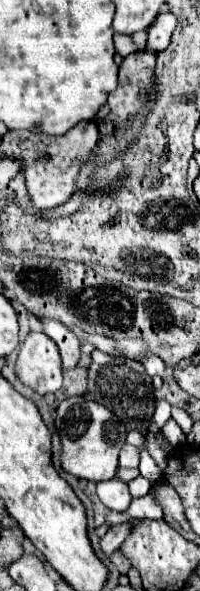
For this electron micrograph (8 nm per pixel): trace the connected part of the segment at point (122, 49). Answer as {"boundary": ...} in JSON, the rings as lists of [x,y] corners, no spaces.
{"boundary":[[[115,34],[115,50],[117,50],[117,54],[121,56],[121,58],[125,58],[125,56],[129,56],[129,54],[133,54],[135,50],[137,50],[137,46],[133,44],[133,40],[129,38],[129,36],[121,36],[121,34]]]}

